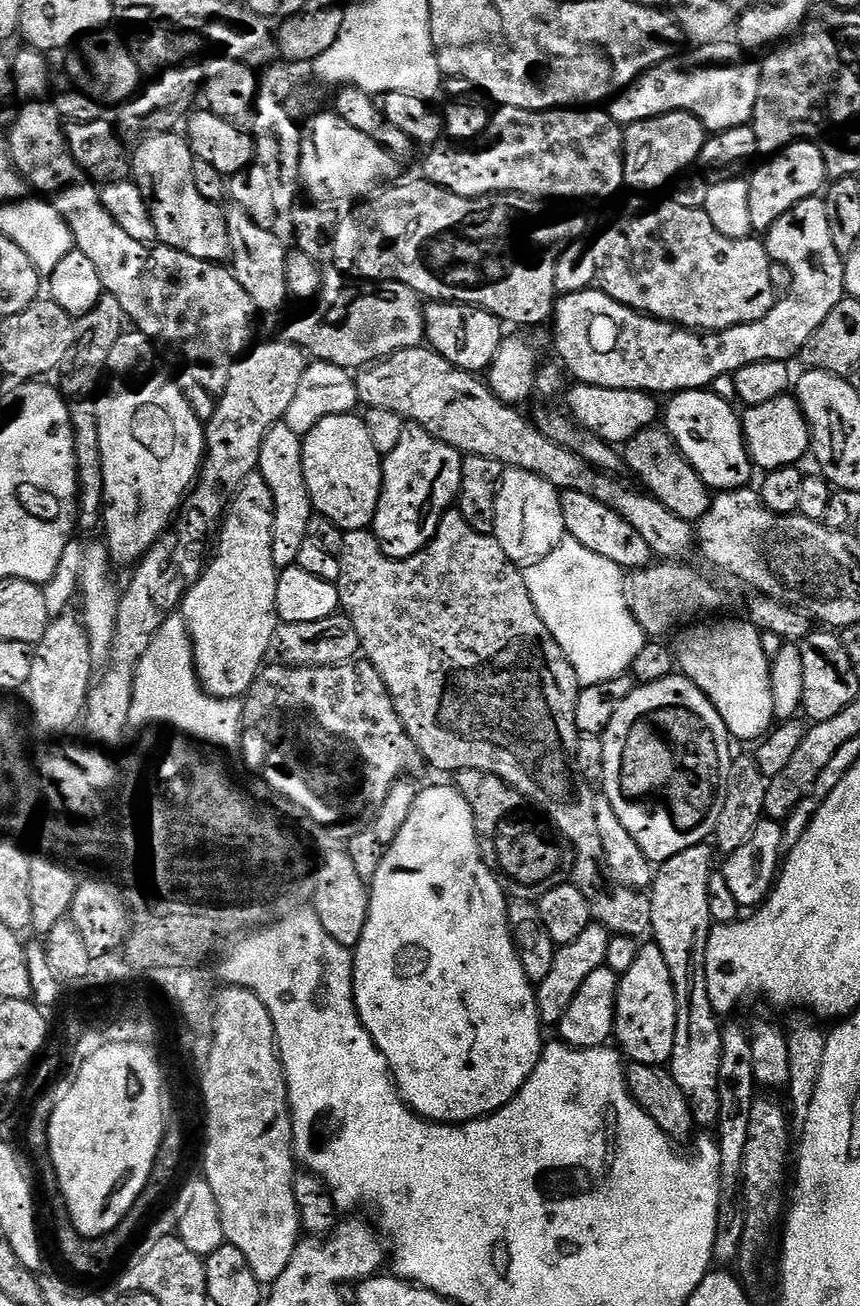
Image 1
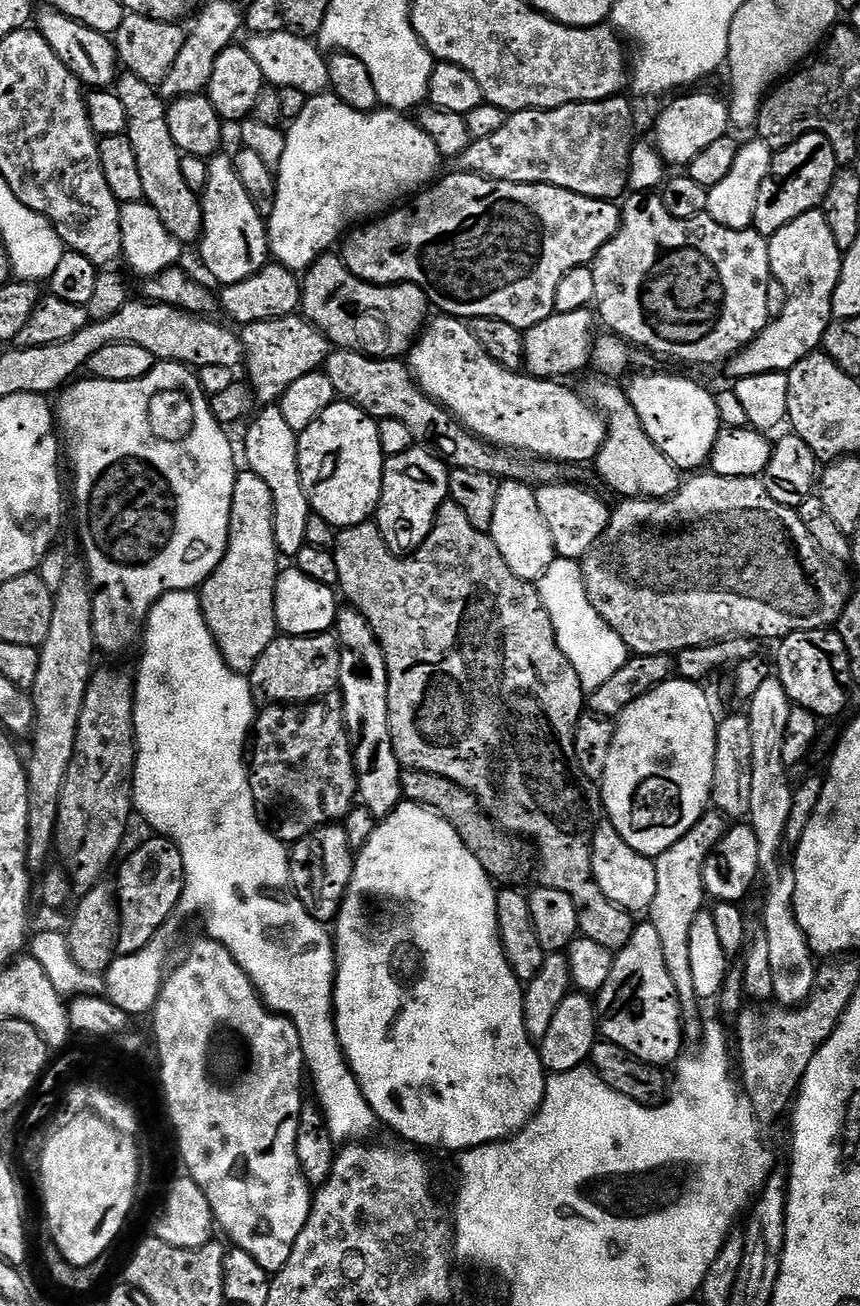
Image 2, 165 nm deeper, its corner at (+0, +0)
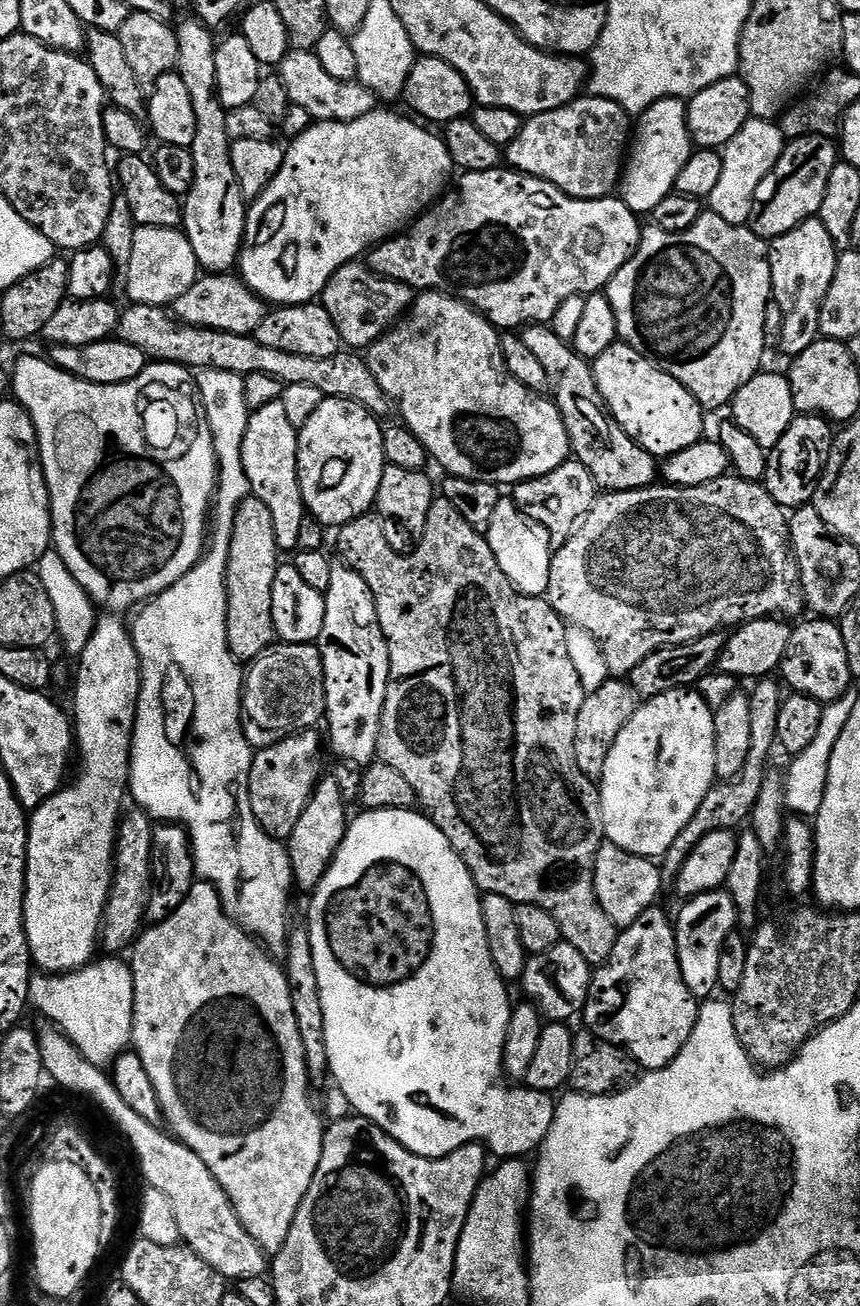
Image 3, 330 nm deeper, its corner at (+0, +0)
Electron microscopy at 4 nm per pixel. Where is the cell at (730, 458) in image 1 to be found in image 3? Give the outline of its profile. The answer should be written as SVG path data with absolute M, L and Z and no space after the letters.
M612 344L606 354L594 361L592 373L613 418L630 439L638 441L650 455L657 458L673 456L686 450L686 446L694 446L705 435L706 412L694 394L628 344Z

